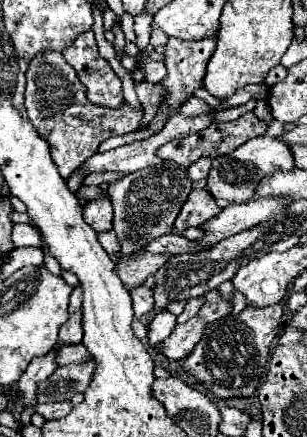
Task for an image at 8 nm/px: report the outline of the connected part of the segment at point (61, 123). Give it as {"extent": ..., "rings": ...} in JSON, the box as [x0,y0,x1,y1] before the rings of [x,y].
{"extent":[26,50,142,180],"rings":[[[56,50],[40,52],[30,60],[26,72],[26,112],[34,128],[40,130],[44,140],[52,146],[52,160],[64,180],[68,180],[70,174],[90,156],[94,156],[106,138],[134,132],[142,120],[142,108],[134,110],[130,104],[124,104],[118,110],[94,106],[86,98],[86,88],[78,82],[74,68]]]}

